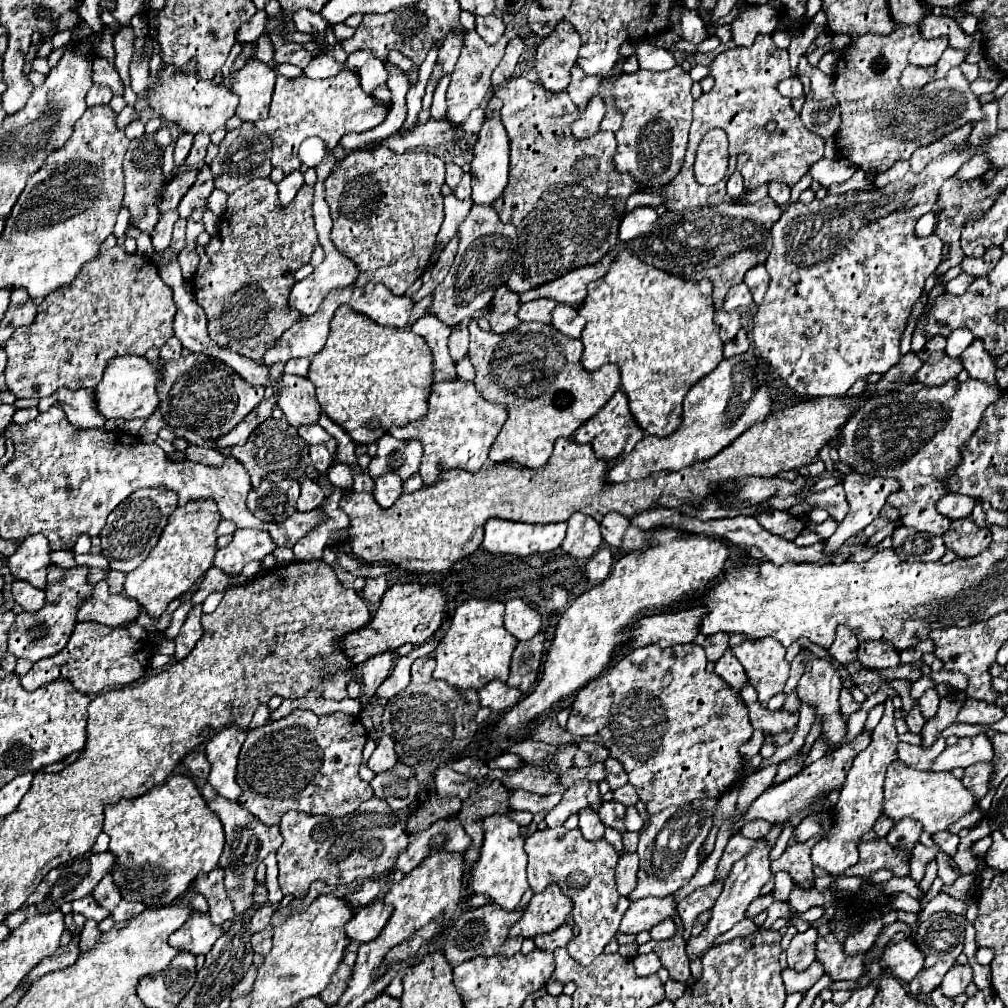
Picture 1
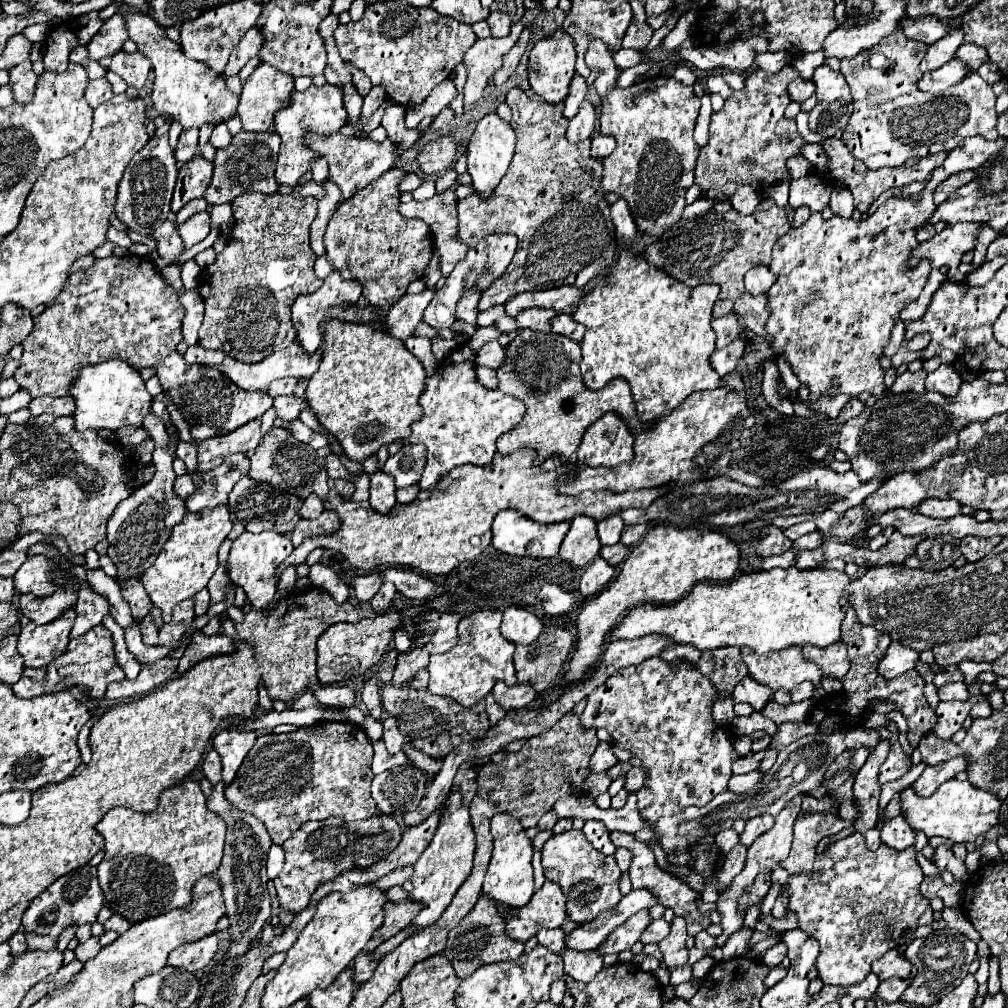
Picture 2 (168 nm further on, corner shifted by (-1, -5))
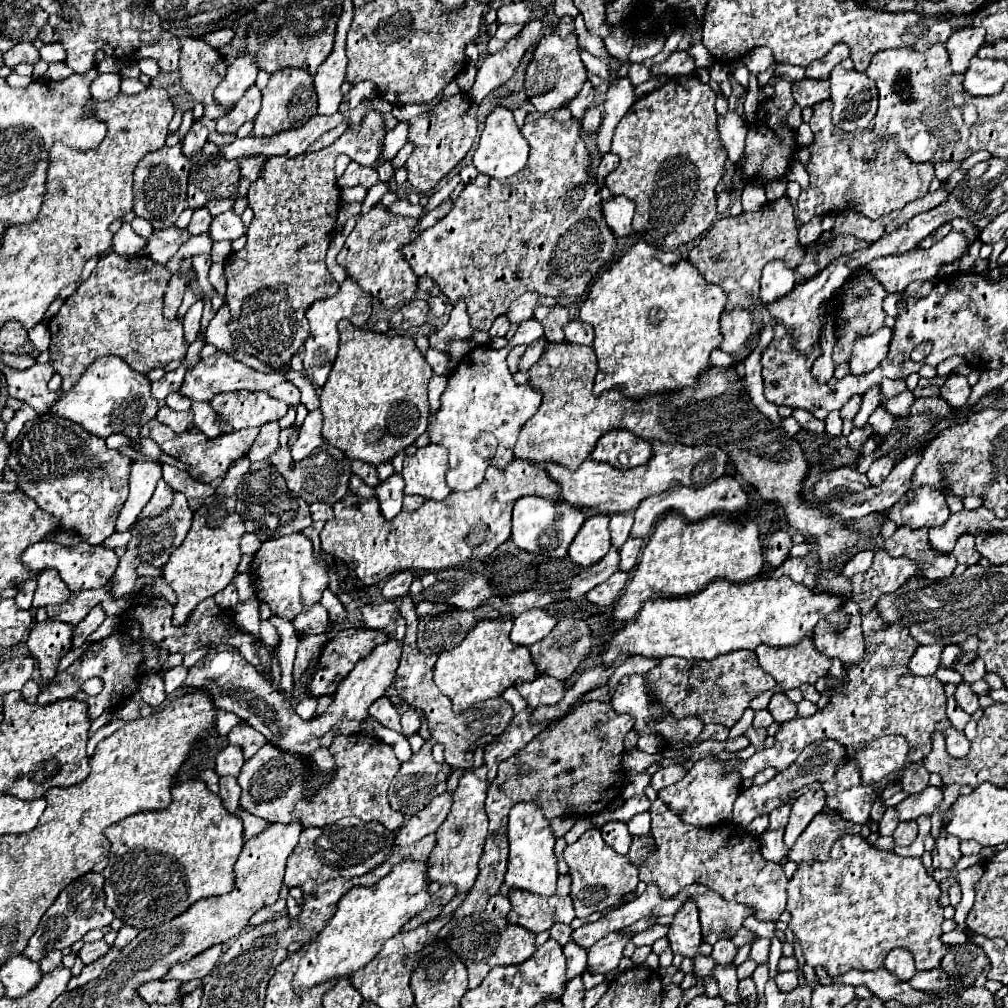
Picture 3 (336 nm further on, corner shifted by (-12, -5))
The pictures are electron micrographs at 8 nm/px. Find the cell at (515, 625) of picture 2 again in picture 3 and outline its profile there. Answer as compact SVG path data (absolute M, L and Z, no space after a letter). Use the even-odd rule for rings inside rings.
M529 610L517 616L517 620L513 622L511 642L521 646L531 646L539 642L541 638L545 638L555 628L555 624L557 620L545 610Z

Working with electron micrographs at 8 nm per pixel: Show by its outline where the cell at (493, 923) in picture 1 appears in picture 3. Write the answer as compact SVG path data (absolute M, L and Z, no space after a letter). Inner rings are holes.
M495 894L489 898L489 904L473 912L459 922L449 922L441 932L439 938L449 938L449 948L461 958L461 962L469 970L469 988L477 988L483 978L495 968L495 966L507 966L507 964L521 964L535 952L535 934L525 930L523 926L511 924L507 920L507 914L511 910L509 898L503 894Z

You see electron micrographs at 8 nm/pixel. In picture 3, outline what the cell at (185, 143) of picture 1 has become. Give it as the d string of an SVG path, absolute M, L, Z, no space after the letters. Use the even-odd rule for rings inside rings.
M199 118L193 122L191 130L185 134L185 138L181 140L181 150L187 158L193 158L199 154L201 146L207 142L207 136L215 130L215 122L209 118Z

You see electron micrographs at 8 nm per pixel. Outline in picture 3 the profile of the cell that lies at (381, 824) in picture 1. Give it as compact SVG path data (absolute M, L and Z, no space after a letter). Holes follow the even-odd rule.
M355 816L343 818L323 828L309 826L303 830L297 848L289 856L283 882L289 888L299 886L303 892L309 892L315 890L315 886L319 886L321 882L333 880L337 876L363 876L391 854L393 838L395 832L385 830L377 822L363 822Z

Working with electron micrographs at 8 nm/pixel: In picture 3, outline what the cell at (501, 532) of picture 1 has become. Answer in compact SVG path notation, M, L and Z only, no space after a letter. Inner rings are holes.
M523 496L515 502L515 508L513 508L511 538L515 546L519 546L525 552L545 554L549 558L563 558L577 530L583 526L583 522L585 522L585 514L577 506L569 506L565 500Z

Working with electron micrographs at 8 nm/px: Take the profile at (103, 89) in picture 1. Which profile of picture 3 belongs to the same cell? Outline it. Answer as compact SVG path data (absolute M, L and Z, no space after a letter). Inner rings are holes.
M99 74L91 84L91 96L95 100L109 100L119 94L119 74Z

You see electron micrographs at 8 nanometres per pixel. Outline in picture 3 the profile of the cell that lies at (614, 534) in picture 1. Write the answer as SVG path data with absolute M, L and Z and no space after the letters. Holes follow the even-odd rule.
M633 512L613 514L613 516L611 516L609 532L611 532L611 544L613 544L615 548L621 548L621 546L625 544L625 540L629 538L631 526L633 526Z

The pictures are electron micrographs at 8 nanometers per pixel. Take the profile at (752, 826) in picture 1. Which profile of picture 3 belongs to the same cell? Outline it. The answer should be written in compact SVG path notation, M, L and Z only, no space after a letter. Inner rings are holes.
M785 802L781 804L779 808L775 808L771 814L769 814L769 820L771 820L771 830L777 830L777 828L785 828L787 826L787 820L789 820L789 814L791 814L791 802Z

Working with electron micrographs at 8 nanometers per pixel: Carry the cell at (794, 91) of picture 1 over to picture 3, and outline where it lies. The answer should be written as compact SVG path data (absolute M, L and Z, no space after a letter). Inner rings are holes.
M809 78L797 80L797 82L793 82L793 98L801 108L823 102L829 98L829 82L827 80L809 80Z

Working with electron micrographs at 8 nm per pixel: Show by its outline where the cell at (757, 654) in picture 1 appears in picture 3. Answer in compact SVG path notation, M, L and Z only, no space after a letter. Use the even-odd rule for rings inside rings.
M813 636L801 638L797 646L785 648L763 644L755 650L755 654L761 668L785 690L799 688L801 684L815 684L819 678L827 676L831 668L831 660L815 648Z

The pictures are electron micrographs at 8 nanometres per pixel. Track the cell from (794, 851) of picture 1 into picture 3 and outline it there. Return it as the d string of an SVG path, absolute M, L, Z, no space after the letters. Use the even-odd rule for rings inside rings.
M823 810L811 820L801 838L797 838L793 848L787 852L787 858L795 864L811 860L825 862L825 858L829 858L833 842L845 834L847 820L843 820L839 814L833 814L833 810Z

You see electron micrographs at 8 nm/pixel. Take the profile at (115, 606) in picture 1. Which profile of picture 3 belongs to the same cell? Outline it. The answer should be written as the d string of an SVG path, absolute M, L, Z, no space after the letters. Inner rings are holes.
M95 606L93 610L89 610L89 614L85 616L85 620L81 620L75 628L73 628L73 648L79 648L89 634L93 634L101 622L105 620L105 612L101 606Z

